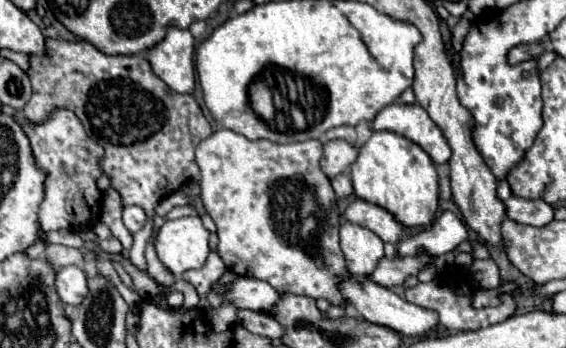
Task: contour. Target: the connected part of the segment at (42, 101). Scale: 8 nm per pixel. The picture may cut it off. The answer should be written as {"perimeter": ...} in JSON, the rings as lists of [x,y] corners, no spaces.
{"perimeter":[[[45,40],[45,56],[29,54],[29,70],[27,76],[33,86],[33,96],[25,104],[23,114],[31,122],[41,122],[53,108],[69,108],[77,114],[83,122],[87,136],[91,136],[97,144],[105,148],[105,158],[101,162],[103,172],[111,178],[111,186],[121,194],[123,206],[137,204],[149,216],[147,224],[133,234],[133,246],[129,250],[129,258],[135,266],[145,270],[145,244],[151,236],[153,226],[153,208],[167,198],[169,194],[177,192],[183,184],[197,180],[199,168],[195,162],[195,146],[213,134],[207,118],[203,116],[199,104],[191,94],[177,94],[169,90],[151,70],[147,56],[143,52],[129,54],[129,56],[109,56],[97,50],[91,42],[79,40]]]}

